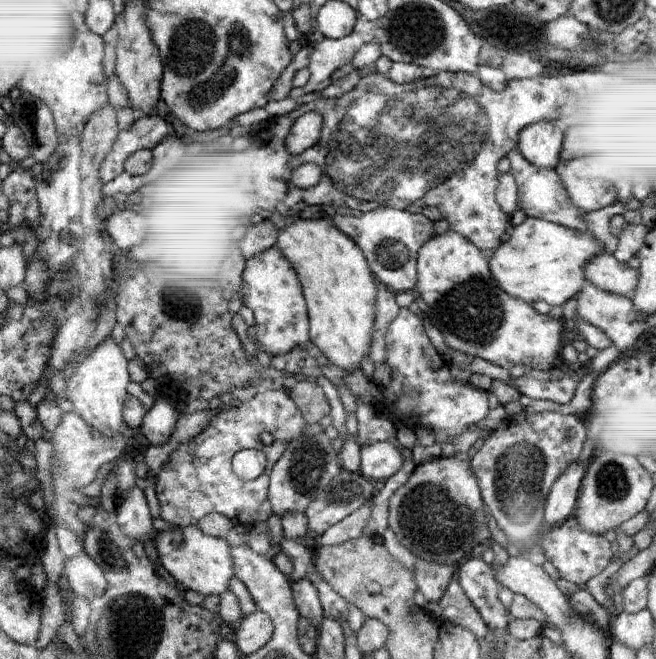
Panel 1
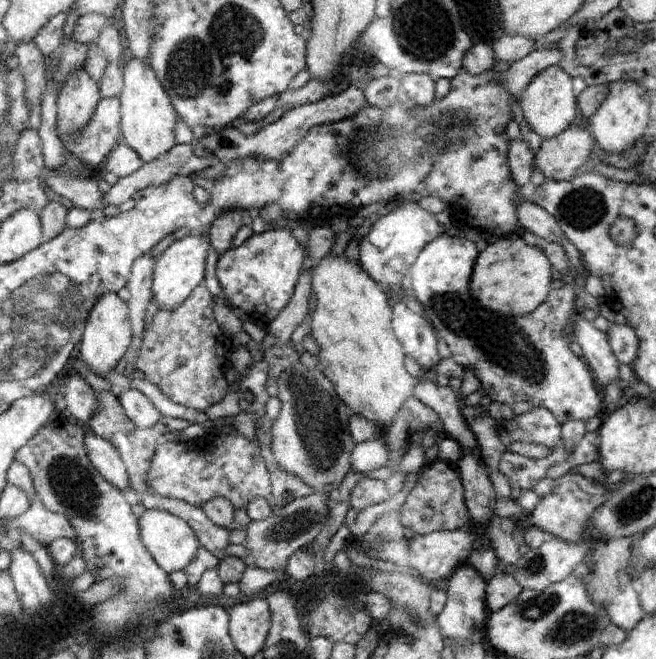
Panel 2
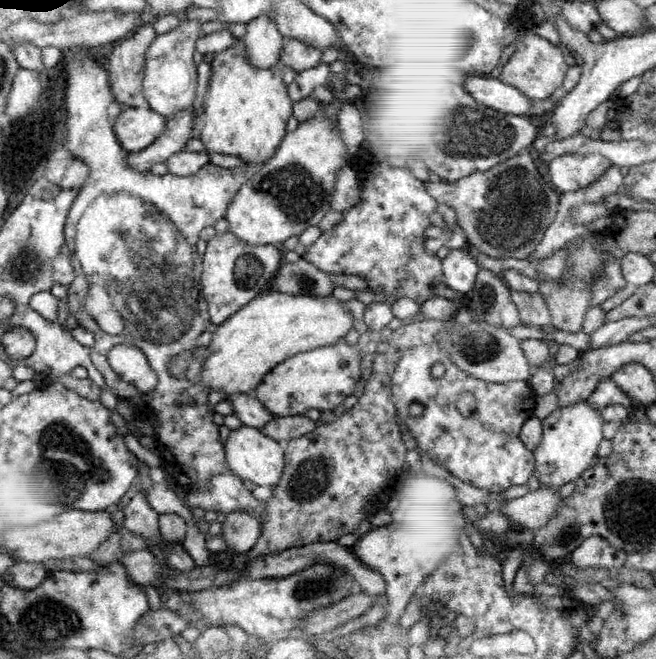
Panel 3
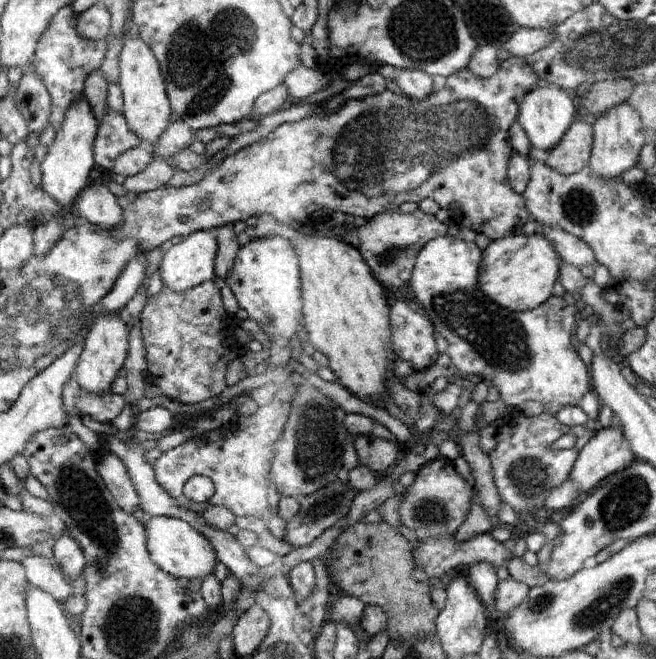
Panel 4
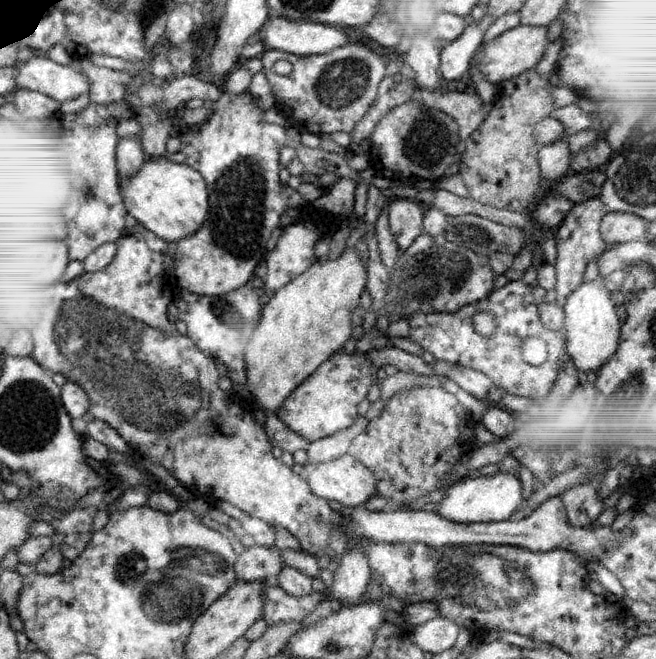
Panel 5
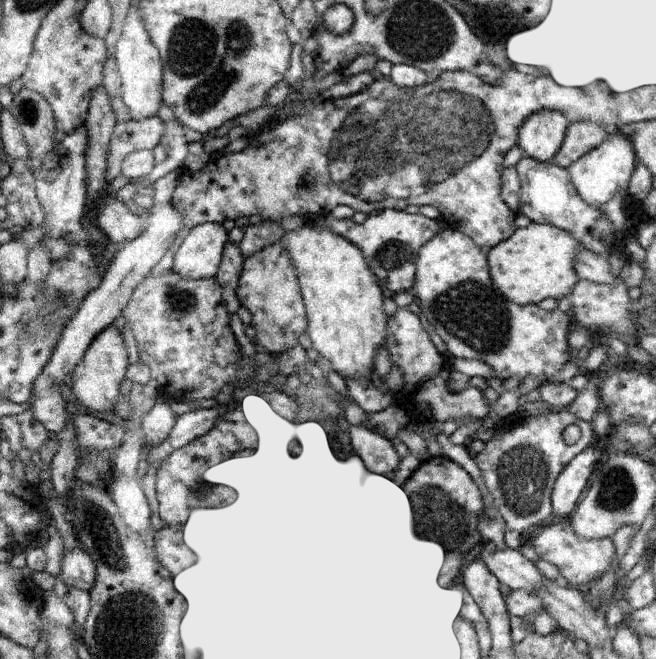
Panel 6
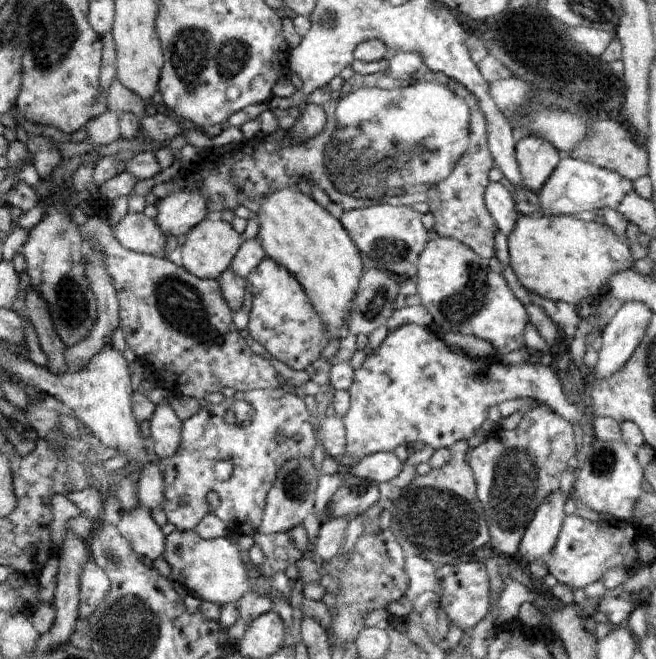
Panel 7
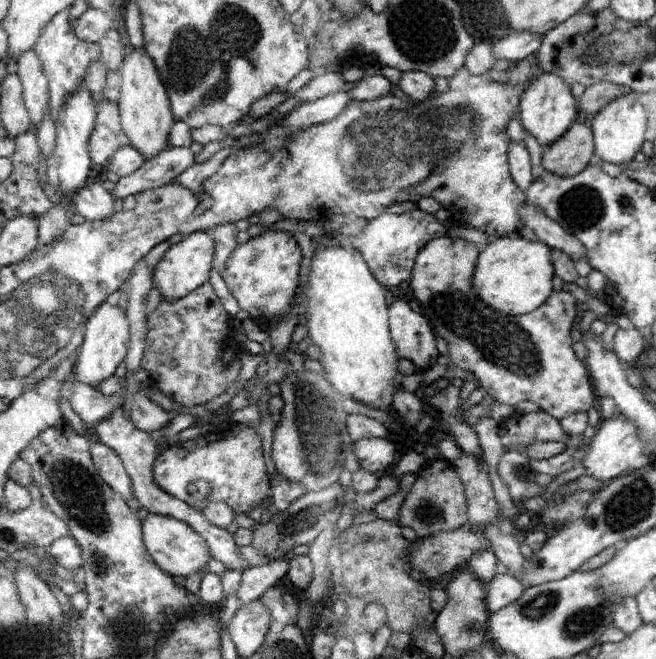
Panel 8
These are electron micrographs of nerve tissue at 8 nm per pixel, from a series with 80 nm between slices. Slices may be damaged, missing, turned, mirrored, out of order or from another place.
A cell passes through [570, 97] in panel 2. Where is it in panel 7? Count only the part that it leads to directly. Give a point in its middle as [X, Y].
[537, 158]

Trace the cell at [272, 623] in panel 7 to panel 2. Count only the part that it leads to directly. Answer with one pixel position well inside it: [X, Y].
[250, 620]

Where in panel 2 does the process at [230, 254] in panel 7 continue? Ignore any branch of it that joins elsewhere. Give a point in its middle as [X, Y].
[177, 272]

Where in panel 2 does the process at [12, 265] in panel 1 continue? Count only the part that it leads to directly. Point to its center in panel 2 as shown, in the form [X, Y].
[21, 233]

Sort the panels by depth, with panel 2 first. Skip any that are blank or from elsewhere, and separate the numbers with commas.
2, 8, 4, 5, 6, 1, 3, 7

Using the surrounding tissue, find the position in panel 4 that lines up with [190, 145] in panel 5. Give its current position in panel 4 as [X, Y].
[558, 316]

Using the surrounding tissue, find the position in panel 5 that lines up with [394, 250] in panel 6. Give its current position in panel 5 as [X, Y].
[225, 318]

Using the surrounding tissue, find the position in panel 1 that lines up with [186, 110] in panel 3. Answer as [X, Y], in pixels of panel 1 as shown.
[555, 200]

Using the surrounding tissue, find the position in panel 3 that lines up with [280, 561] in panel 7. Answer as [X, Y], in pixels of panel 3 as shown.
[562, 364]

